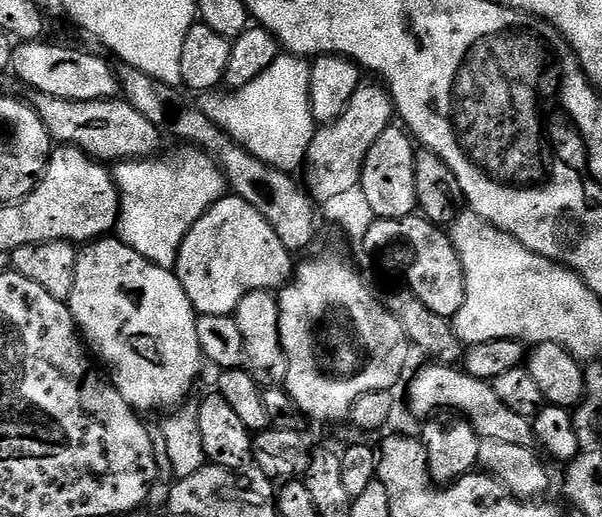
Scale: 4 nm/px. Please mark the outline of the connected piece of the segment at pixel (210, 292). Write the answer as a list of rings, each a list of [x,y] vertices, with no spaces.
[[[228,194],[191,228],[179,252],[174,274],[199,316],[230,316],[250,292],[282,290],[297,267],[293,253],[277,238],[267,216],[239,196]]]

